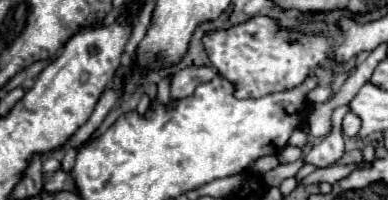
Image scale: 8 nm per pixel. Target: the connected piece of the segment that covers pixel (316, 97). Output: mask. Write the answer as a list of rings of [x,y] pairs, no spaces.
[[[319,85],[315,91],[309,93],[311,103],[325,103],[333,95],[333,89],[329,85]]]

